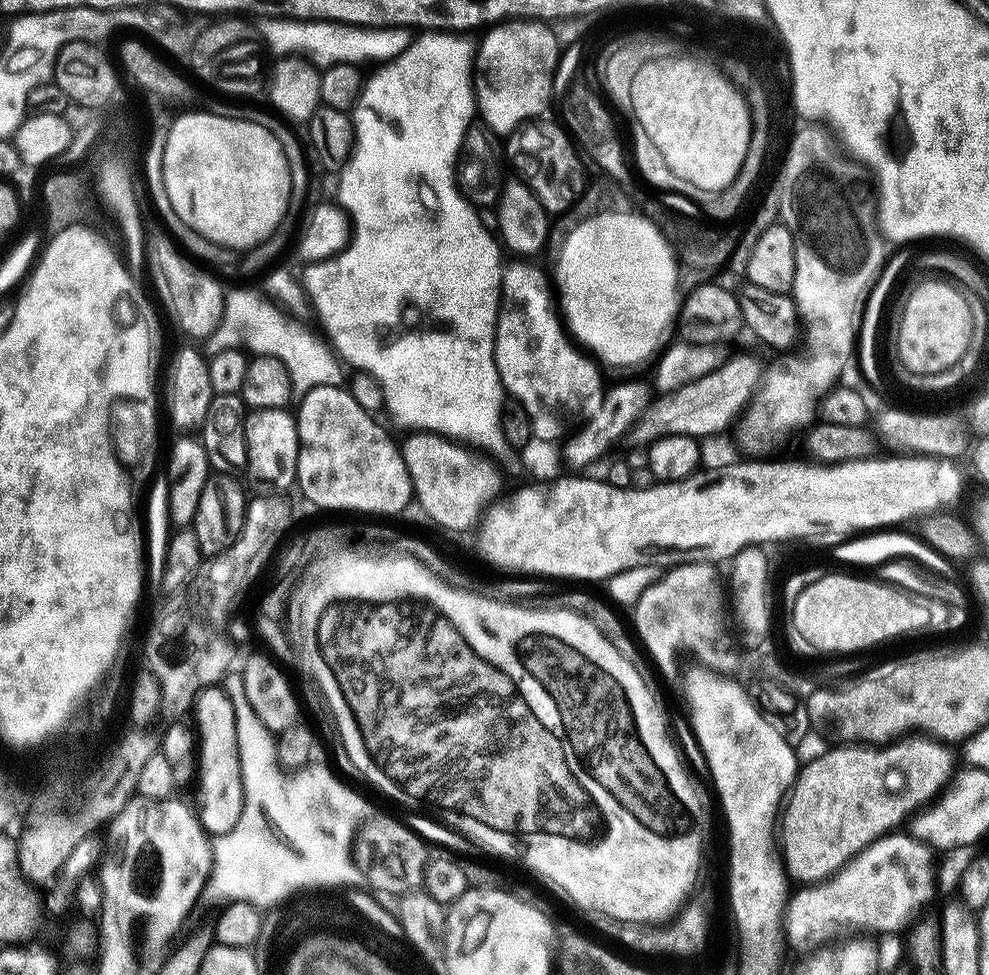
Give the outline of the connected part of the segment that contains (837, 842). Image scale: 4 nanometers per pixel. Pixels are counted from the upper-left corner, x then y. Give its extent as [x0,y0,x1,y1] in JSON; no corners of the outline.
[778,734,953,882]

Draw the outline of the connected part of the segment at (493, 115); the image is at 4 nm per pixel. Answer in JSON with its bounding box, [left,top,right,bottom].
[474,18,562,138]

